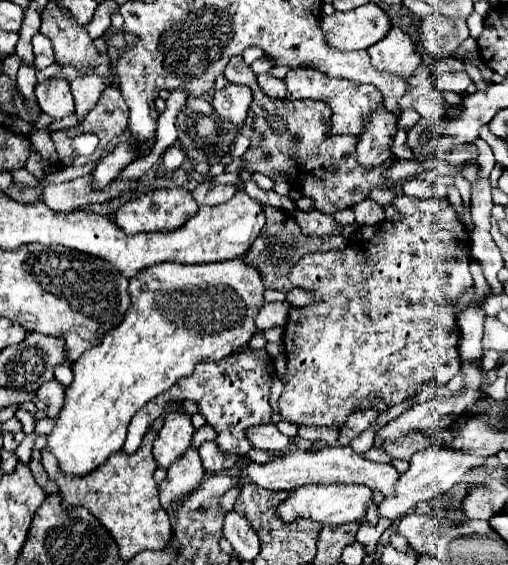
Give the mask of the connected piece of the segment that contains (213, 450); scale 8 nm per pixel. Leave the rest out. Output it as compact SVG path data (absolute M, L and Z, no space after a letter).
M204 442L204 444L198 448L198 452L200 452L200 458L202 458L204 470L210 472L210 474L228 470L228 468L232 468L232 466L238 462L238 456L236 456L236 454L226 454L226 452L222 452L216 442Z

